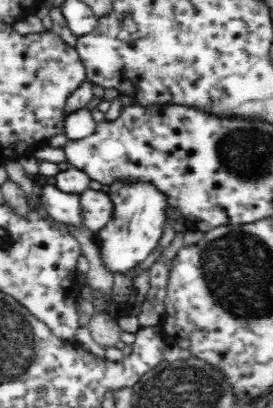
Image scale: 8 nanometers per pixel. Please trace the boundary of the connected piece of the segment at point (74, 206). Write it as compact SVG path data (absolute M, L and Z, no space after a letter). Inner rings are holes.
M45 184L43 199L46 209L54 219L63 222L67 227L88 232L80 194L64 192L54 185Z

